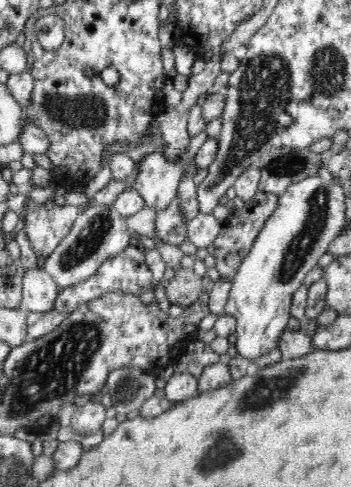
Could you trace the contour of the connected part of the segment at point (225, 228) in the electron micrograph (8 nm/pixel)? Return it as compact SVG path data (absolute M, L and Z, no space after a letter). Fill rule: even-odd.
M258 189L254 195L241 208L233 208L227 218L220 222L221 230L219 236L207 247L209 254L215 256L215 266L219 268L221 276L233 278L239 270L241 261L249 252L252 242L261 230L265 219L277 206L278 196L275 193Z

